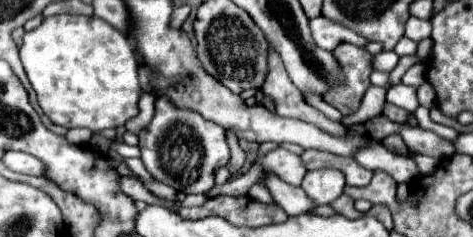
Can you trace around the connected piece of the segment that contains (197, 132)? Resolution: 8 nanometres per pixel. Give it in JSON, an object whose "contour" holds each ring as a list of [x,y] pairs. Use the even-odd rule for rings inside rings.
{"contour":[[[159,98],[155,102],[155,116],[151,124],[139,132],[139,150],[147,172],[155,180],[185,194],[209,192],[215,186],[213,182],[215,170],[225,166],[229,160],[225,130],[219,128],[219,124],[205,120],[197,112],[173,106],[167,98]],[[185,162],[201,162],[197,168],[197,178],[187,186],[185,186]]]}

